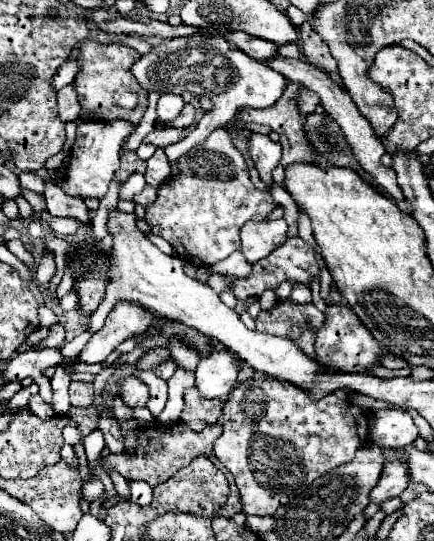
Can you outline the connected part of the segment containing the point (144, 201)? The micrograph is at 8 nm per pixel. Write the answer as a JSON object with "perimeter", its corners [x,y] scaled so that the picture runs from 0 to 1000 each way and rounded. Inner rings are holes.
{"perimeter":[[[334,344],[334,351],[325,359],[316,359],[306,373],[325,377],[325,381],[343,381],[343,377],[353,377],[353,370],[362,370],[357,359],[362,359],[362,351],[353,344]]]}

